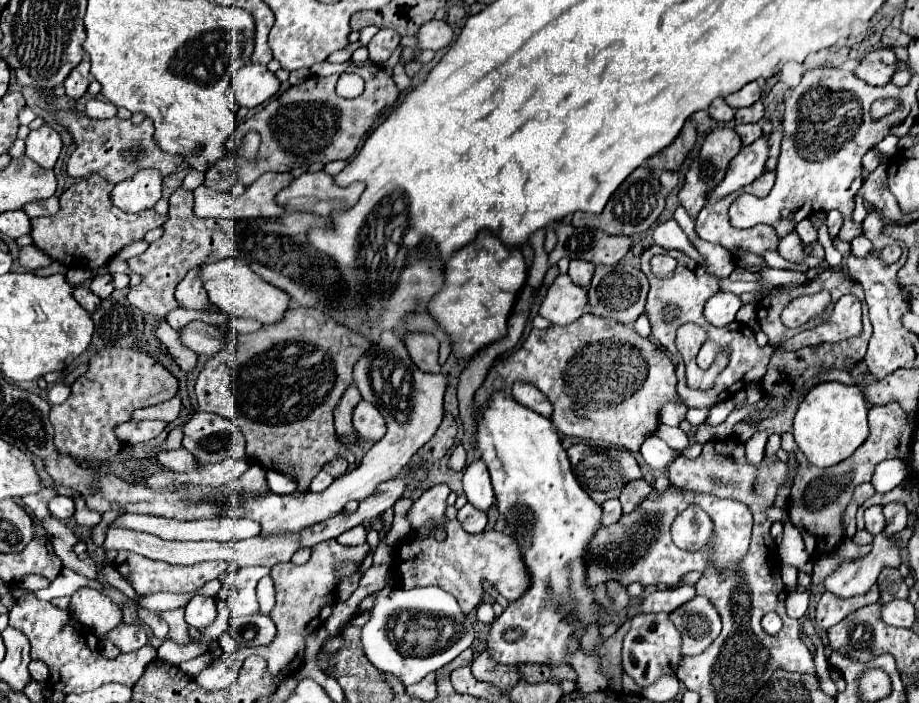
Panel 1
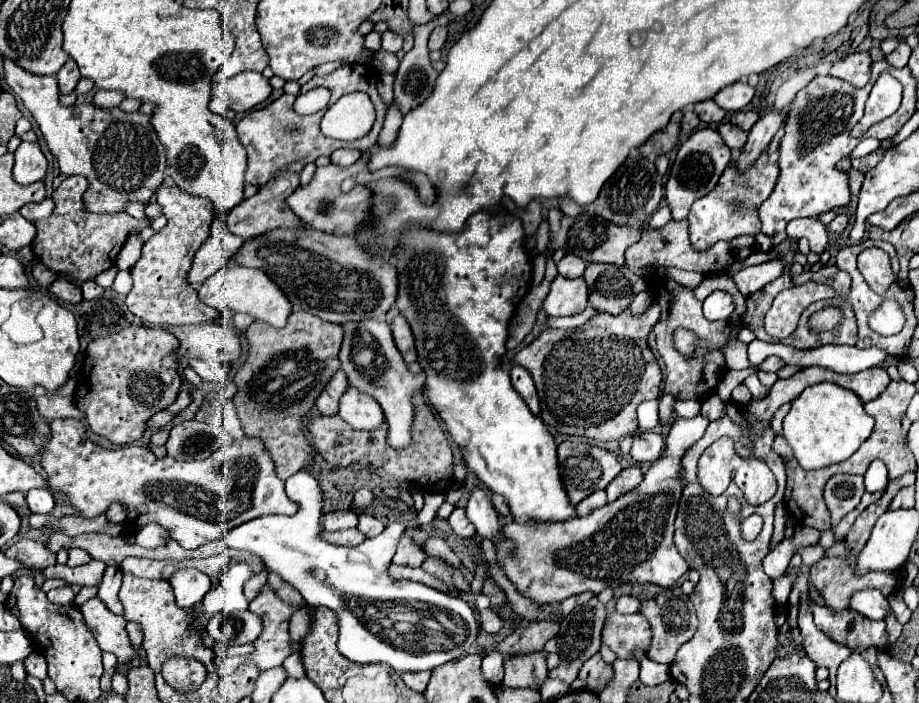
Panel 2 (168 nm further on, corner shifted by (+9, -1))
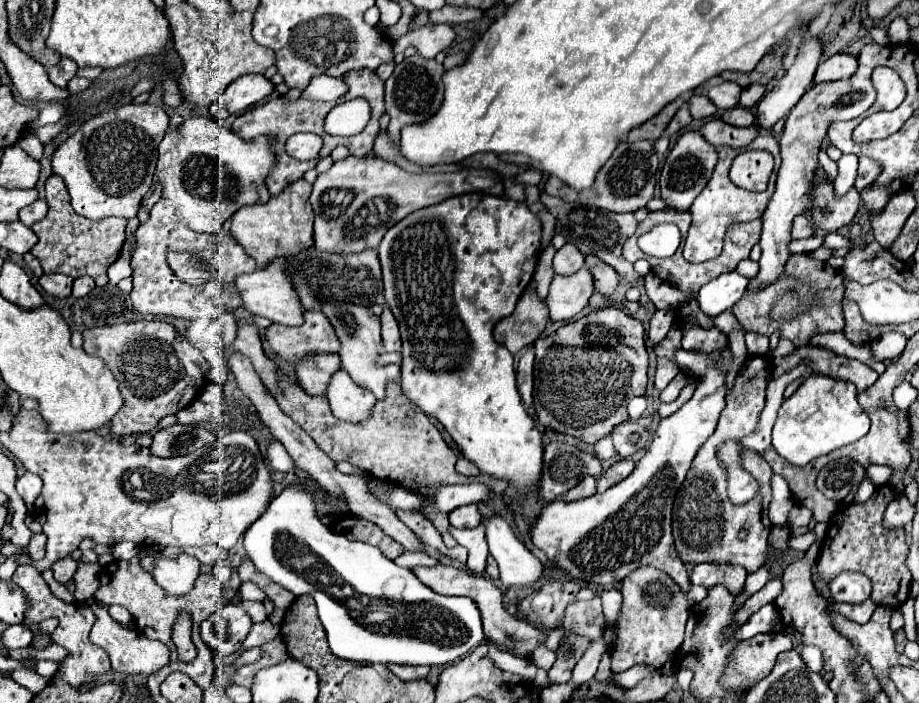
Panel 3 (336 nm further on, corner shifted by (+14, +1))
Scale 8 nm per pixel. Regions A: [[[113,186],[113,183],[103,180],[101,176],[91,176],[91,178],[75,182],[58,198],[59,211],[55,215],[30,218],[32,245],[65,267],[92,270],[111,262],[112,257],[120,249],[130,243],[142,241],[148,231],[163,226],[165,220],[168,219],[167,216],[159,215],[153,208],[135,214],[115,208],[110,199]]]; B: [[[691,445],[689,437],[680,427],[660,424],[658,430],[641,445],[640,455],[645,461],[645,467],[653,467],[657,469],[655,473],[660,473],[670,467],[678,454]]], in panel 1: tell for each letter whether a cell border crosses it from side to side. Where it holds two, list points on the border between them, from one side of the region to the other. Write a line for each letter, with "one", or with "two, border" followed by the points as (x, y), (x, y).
A: one
B: two, border (652, 436), (659, 436), (678, 453)

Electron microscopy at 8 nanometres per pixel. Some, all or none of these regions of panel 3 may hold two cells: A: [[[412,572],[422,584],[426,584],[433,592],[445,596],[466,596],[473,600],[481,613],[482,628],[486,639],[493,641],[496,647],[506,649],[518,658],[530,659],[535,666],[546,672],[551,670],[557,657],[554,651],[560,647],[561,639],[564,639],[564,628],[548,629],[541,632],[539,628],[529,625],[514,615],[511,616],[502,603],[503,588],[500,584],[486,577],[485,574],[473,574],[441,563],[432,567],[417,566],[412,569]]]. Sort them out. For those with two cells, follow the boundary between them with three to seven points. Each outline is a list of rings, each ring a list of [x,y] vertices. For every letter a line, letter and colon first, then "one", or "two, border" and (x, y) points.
A: two, border (553, 651), (541, 644), (532, 652), (530, 658)

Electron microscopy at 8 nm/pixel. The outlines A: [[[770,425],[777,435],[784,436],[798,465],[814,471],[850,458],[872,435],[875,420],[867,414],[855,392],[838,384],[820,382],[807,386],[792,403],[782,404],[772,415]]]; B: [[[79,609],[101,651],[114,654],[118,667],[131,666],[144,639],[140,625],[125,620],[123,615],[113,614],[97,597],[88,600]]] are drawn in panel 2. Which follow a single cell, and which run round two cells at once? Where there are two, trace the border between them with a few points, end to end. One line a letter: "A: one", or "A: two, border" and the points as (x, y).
A: two, border (791, 403), (782, 420), (781, 434)
B: two, border (127, 621), (125, 629), (130, 642), (136, 648)

